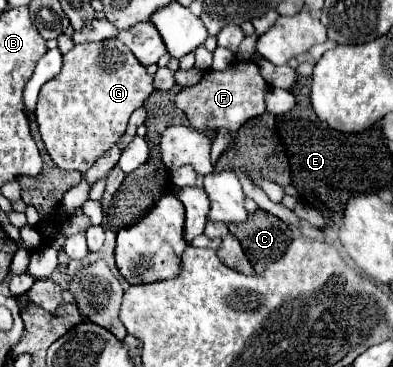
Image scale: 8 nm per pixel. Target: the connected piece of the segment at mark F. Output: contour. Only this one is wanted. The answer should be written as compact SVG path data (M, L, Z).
M237 61L225 71L211 71L211 69L205 71L197 85L181 89L175 95L175 107L187 115L189 127L199 133L217 131L217 129L229 129L235 133L247 119L257 117L265 111L267 91L269 85L261 77L257 63Z

